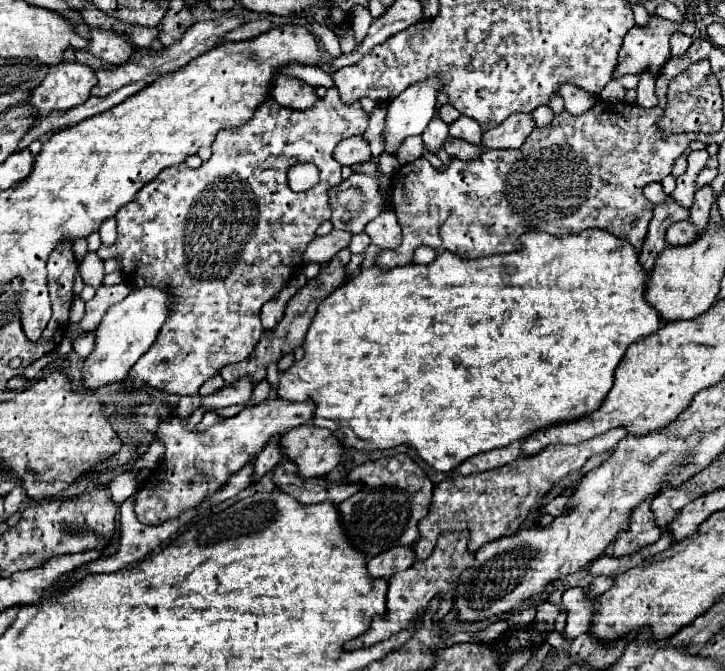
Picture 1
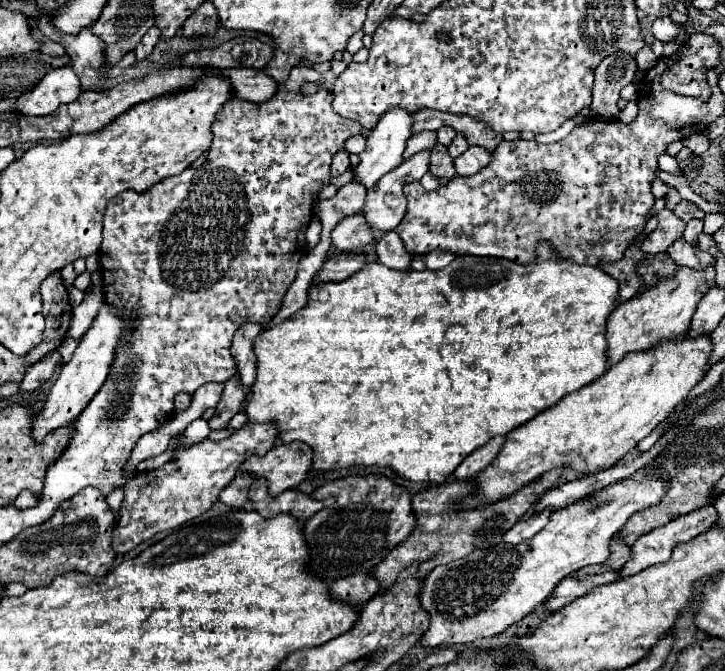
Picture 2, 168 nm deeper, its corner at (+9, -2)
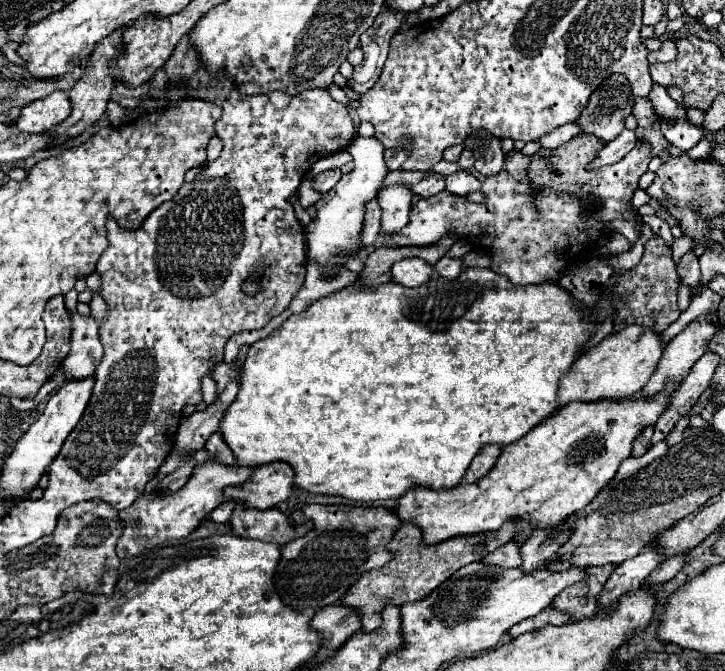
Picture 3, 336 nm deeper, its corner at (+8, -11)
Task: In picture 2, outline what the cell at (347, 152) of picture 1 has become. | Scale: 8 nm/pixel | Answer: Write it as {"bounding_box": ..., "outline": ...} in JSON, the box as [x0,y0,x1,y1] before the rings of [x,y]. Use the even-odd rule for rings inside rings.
{"bounding_box":[331,151,349,177],"outline":[[[339,151],[335,157],[333,157],[333,163],[331,163],[331,177],[339,177],[343,175],[347,169],[349,169],[349,153],[347,151]]]}

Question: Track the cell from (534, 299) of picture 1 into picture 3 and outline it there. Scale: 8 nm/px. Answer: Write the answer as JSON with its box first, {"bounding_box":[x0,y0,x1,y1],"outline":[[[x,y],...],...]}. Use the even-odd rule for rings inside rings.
{"bounding_box":[220,268,596,502],"outline":[[[466,268],[456,280],[428,280],[418,288],[406,288],[392,280],[374,288],[350,284],[326,298],[312,302],[304,312],[290,316],[280,330],[250,346],[240,374],[240,392],[220,424],[222,436],[240,464],[260,466],[274,460],[284,460],[296,472],[294,484],[314,494],[336,494],[354,502],[376,502],[400,498],[416,486],[426,486],[432,490],[452,488],[462,480],[464,470],[470,466],[472,458],[482,446],[512,444],[558,408],[560,378],[570,372],[572,364],[578,360],[582,348],[588,344],[594,332],[596,310],[578,304],[578,300],[574,300],[574,296],[570,296],[558,284],[542,282],[534,286],[516,286],[510,284],[506,276],[496,274],[490,268]]]}

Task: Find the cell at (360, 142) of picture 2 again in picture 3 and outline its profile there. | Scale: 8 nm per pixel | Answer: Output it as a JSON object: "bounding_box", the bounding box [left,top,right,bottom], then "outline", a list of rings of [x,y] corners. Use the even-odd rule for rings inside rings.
{"bounding_box":[306,150,352,178],"outline":[[[342,150],[342,152],[334,152],[334,154],[330,154],[330,156],[326,156],[326,158],[318,160],[318,162],[312,166],[312,170],[306,174],[306,178],[314,178],[314,176],[316,176],[316,174],[320,174],[322,170],[342,168],[342,166],[344,166],[344,164],[348,164],[348,162],[352,162],[352,158],[350,158],[350,154],[348,154],[346,150]]]}

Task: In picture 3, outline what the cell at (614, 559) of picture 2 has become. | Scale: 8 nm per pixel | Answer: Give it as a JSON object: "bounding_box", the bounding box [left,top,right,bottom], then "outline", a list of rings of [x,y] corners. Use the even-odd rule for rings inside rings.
{"bounding_box":[552,564,614,620],"outline":[[[610,564],[592,566],[592,568],[586,568],[586,572],[588,572],[586,580],[562,590],[552,602],[554,608],[570,612],[572,620],[588,618],[598,610],[598,594],[602,592],[606,580],[614,572],[614,566]]]}

